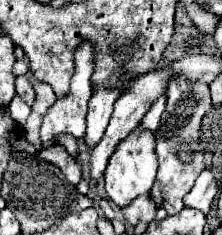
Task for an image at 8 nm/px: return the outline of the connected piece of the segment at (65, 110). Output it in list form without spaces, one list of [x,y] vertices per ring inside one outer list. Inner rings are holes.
[[[82,44],[76,54],[76,70],[72,76],[72,84],[70,84],[70,94],[64,100],[56,100],[56,104],[48,110],[48,114],[42,120],[42,130],[40,130],[40,140],[42,140],[42,148],[48,148],[52,144],[56,144],[56,136],[58,134],[72,134],[74,138],[84,138],[86,132],[86,112],[88,112],[88,100],[92,96],[92,86],[90,86],[90,76],[94,70],[94,52],[92,52],[92,44]]]

